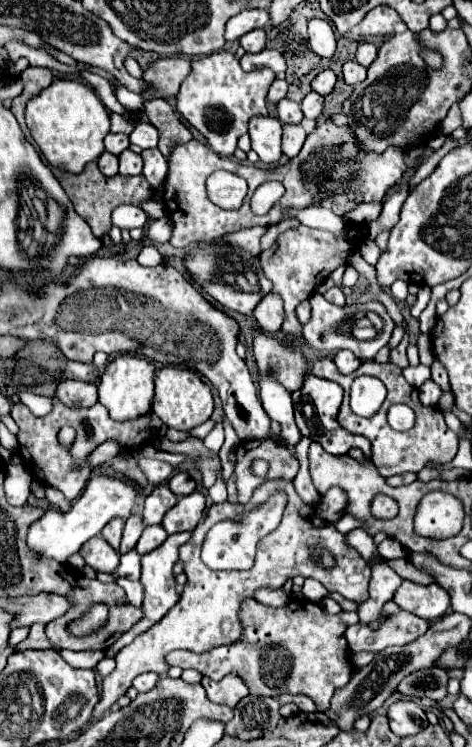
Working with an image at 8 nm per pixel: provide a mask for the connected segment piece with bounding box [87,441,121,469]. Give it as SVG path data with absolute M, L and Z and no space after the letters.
M105 441L105 443L101 443L95 451L89 453L89 457L87 457L87 465L89 465L91 469L95 469L95 467L99 467L99 465L111 461L119 451L121 451L121 447L117 447L117 445L111 443L111 441Z

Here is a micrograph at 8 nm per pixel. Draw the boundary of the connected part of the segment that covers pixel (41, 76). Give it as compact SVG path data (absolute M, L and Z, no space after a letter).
M27 67L19 77L23 79L25 87L23 93L19 97L13 99L13 103L27 103L29 97L33 97L33 93L39 93L43 87L49 87L53 81L53 71L47 67Z

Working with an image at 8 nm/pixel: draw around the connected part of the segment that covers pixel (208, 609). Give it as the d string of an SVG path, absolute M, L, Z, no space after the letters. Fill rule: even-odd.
M273 481L273 483L265 483L265 485L259 485L259 487L257 487L257 491L255 491L255 495L253 495L253 499L251 499L251 501L249 501L249 503L247 503L247 505L245 505L245 507L243 507L243 505L239 505L239 503L229 503L229 501L223 501L223 503L217 503L217 505L211 505L211 507L209 507L209 511L207 511L207 513L205 513L205 517L203 517L203 519L201 519L201 523L199 523L199 525L197 525L197 527L195 527L195 531L193 531L193 535L191 535L191 539L189 539L189 541L187 541L187 543L185 543L185 545L183 545L183 547L179 547L179 559L183 559L183 563L185 563L185 575L187 575L187 583L185 583L185 587L183 587L183 593L181 593L181 597L179 597L179 601L177 601L177 603L175 603L175 607L171 607L171 611L169 611L169 613L167 613L167 615L165 615L165 617L163 617L163 619L161 619L161 621L159 621L159 623L155 623L155 625L153 625L153 627L151 627L151 629L149 629L149 631L145 631L145 633L141 633L141 635L139 635L139 637L137 637L137 639L135 639L135 641L133 641L133 643L129 643L129 645L127 645L127 647L123 647L123 649L121 649L121 651L119 651L119 657L115 657L115 661L117 661L117 667L115 667L115 671L113 671L113 673L111 673L111 675L107 675L107 677L105 677L105 679L103 679L103 691L101 691L101 701L99 701L99 703L97 703L97 707L95 707L95 713L93 713L93 719L97 719L97 717L101 717L101 715L103 715L103 713L105 713L105 711L109 711L109 707L111 707L111 705L113 705L113 703L115 703L115 701L117 701L117 699L119 699L119 697L121 697L121 695L125 695L125 691L127 691L127 689L129 689L129 687L131 687L131 681L133 681L133 679L135 679L135 677L137 677L137 675L139 675L139 673L145 673L145 671L157 671L157 673L159 673L159 675L165 675L165 673L167 673L167 671L169 671L169 665L167 665L167 661L165 661L165 657L167 657L167 655L169 655L169 653L171 653L171 651L175 651L175 649L189 649L189 651L195 651L195 653L203 653L203 651L209 651L209 649L213 649L213 647L219 647L219 645L231 645L231 643L235 643L235 641L237 641L237 639L239 639L239 637L241 637L241 635L243 635L243 623L241 623L241 619L239 619L239 611L241 611L241 603L243 603L243 601L245 601L245 599L247 599L247 597L253 597L253 595L255 595L255 591L257 591L257 589L281 589L281 587L283 587L283 583L285 583L285 581L289 581L289 579L293 579L293 577L295 577L295 575L301 575L301 577L313 577L313 579L317 579L317 581L321 581L321 583L323 583L323 585L325 585L325 589L327 589L327 591L337 591L337 593L341 593L341 595L343 595L343 597L345 597L345 599L349 599L349 601L355 601L355 603L363 603L363 601L367 601L367 599L369 599L369 581L371 581L371 567L369 567L369 565L367 565L367 561L365 561L365 559L363 559L363 557L361 557L361 555L357 555L357 551L353 551L353 549L351 549L351 547L345 547L345 539L343 539L343 533L339 533L339 531L337 531L337 529L335 529L335 527L333 527L333 525L329 525L329 523L327 523L327 521L323 521L323 519L321 519L321 517L317 517L317 515L315 515L315 509L313 509L313 507L309 507L309 505L305 505L305 503L303 503L303 501L301 501L301 499L299 499L299 495L297 495L297 493L295 493L295 489L293 489L293 485L291 485L291 483L281 483L281 481ZM277 491L281 491L281 493L285 493L285 495L287 495L287 505L285 505L285 513L283 513L283 519L281 519L281 523L279 523L279 527L277 527L277 529L275 529L275 531L271 531L271 533L269 533L269 535L267 535L267 537L265 537L265 539L261 539L261 541L259 541L259 543L257 543L257 557L255 557L255 563L253 563L253 567L251 567L251 569L249 569L249 571L213 571L213 569L209 569L209 567L205 567L205 563L201 563L201 557L199 557L199 551L201 551L201 543L203 543L203 539L205 539L205 533L207 533L207 531L209 531L209 527L213 527L213 525L215 525L215 523L219 523L219 521L225 521L225 519L237 519L237 517L241 517L241 515L245 515L245 507L247 507L247 511L251 511L251 509L253 509L253 507L257 507L257 505L261 505L261 503L263 503L263 501L265 501L265 499L267 499L267 497L273 497L273 495L275 495L275 493L277 493Z

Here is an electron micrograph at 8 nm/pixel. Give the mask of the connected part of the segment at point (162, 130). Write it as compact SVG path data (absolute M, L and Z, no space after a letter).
M145 99L145 113L149 117L149 123L159 131L159 151L165 159L169 159L177 145L191 141L189 129L179 121L175 109L165 99Z

